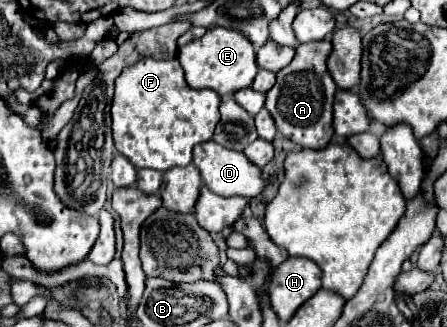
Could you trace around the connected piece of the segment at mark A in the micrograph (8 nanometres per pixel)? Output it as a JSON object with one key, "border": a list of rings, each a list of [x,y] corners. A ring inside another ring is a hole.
{"border":[[[310,41],[296,47],[296,55],[282,71],[276,73],[276,85],[266,93],[266,109],[276,121],[278,131],[290,141],[310,147],[324,149],[332,137],[332,103],[336,93],[336,83],[328,73],[326,61],[332,51],[330,41]]]}

